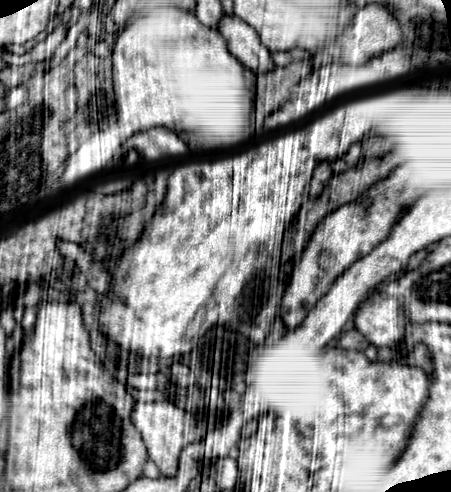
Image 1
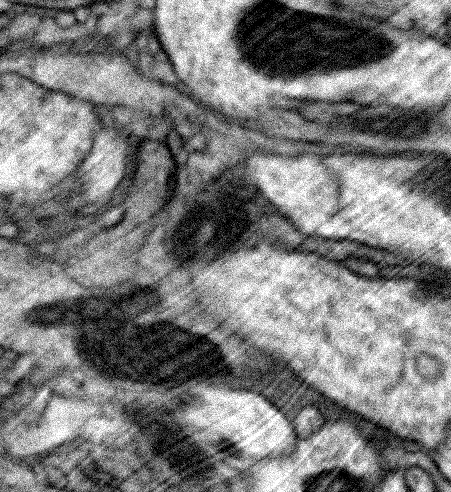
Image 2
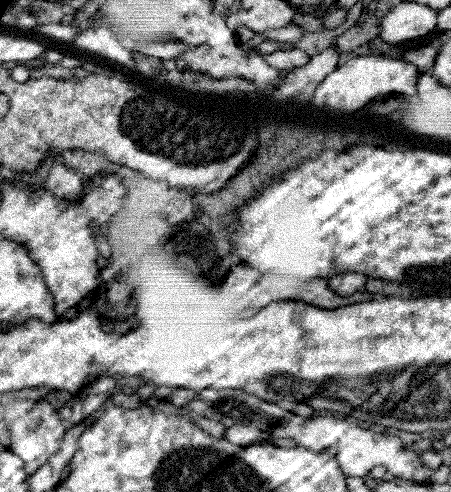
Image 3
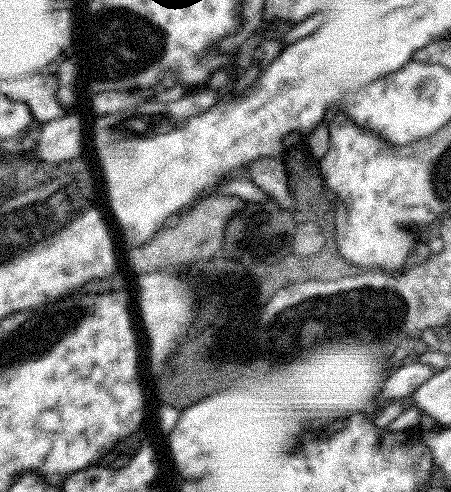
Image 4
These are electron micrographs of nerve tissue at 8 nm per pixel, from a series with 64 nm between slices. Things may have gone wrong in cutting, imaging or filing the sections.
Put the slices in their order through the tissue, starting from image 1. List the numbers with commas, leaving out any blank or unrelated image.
1, 2, 3, 4

